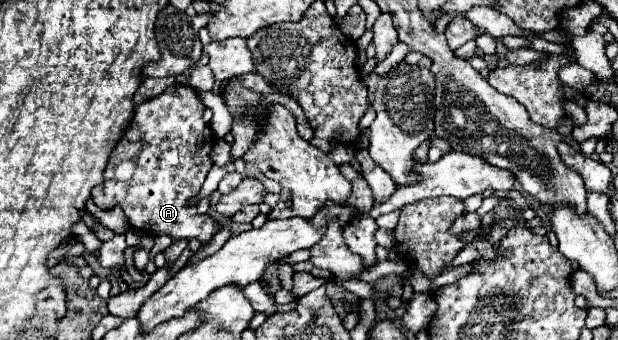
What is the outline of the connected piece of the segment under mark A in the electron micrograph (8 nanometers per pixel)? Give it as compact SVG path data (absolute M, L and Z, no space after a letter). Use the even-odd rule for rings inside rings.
M175 84L163 94L139 104L135 108L135 124L109 158L103 186L91 192L93 202L101 210L121 206L129 226L145 234L167 234L173 240L199 240L201 246L207 246L219 232L219 224L209 214L199 214L197 208L189 204L189 200L199 194L213 166L209 152L215 138L211 126L203 122L203 112L205 106L197 92L183 84ZM137 140L141 142L139 154Z

